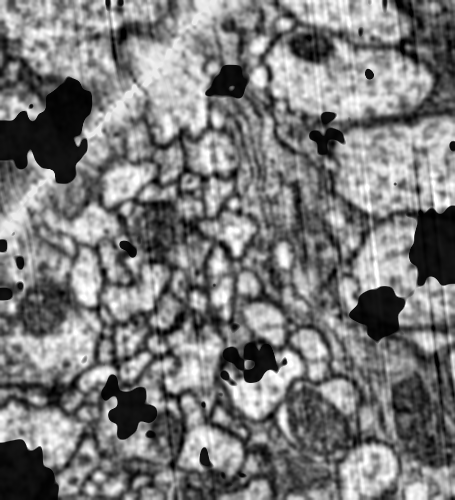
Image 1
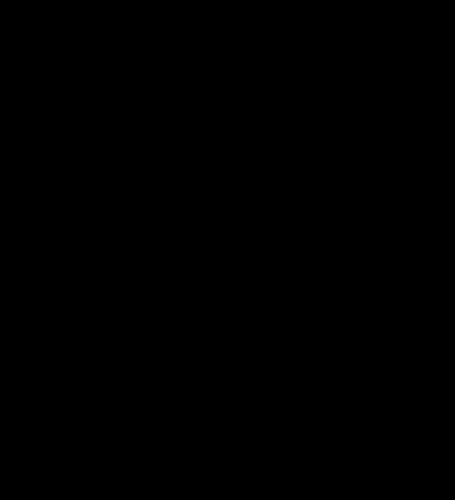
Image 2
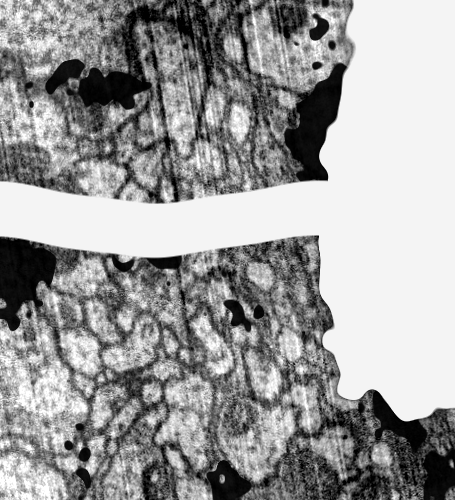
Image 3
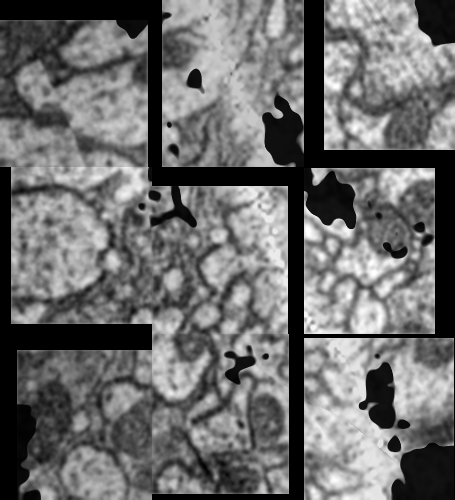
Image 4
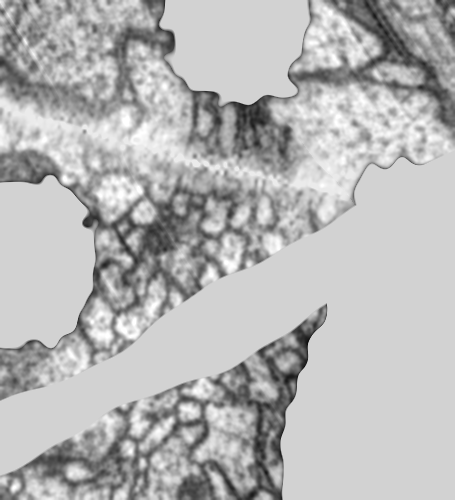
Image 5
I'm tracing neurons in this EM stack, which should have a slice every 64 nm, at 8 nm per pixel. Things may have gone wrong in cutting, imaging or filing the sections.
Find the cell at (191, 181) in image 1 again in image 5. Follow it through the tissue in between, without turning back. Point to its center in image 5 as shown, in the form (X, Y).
(180, 202)

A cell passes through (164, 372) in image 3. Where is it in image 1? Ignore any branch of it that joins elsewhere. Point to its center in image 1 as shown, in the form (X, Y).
(163, 319)

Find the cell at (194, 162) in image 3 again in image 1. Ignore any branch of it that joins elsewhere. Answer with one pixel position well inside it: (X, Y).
(214, 155)

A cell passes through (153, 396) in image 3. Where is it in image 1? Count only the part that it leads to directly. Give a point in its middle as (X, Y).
(156, 344)

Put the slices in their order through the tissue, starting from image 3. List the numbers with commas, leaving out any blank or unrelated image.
3, 5, 4, 1

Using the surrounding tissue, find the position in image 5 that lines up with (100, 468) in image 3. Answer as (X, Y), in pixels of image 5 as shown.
(136, 487)

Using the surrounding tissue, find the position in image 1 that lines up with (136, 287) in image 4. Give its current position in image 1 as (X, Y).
(319, 313)

